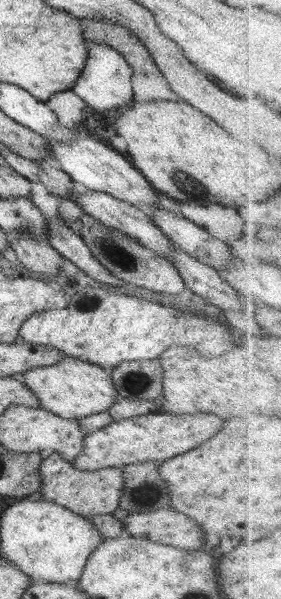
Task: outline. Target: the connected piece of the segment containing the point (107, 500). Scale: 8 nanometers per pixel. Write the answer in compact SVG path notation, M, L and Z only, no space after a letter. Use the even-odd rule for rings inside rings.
M47 453L39 465L41 492L43 499L65 507L83 517L99 514L113 514L119 507L119 499L123 495L125 479L123 466L98 469L98 471L82 471L75 468L72 461L64 459L59 453Z

